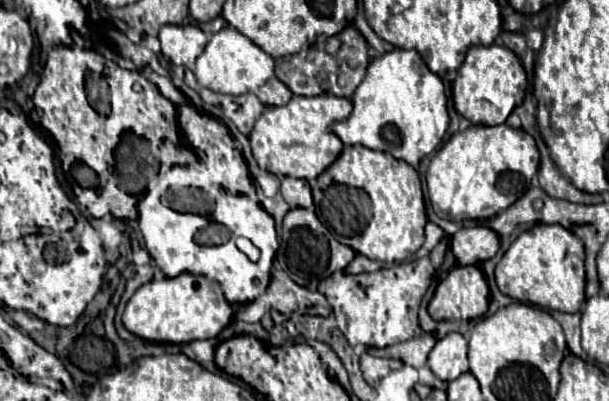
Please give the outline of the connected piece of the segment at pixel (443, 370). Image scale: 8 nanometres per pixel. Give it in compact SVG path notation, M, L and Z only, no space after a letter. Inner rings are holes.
M448 333L428 355L428 367L442 381L454 381L468 371L468 341L460 333Z

